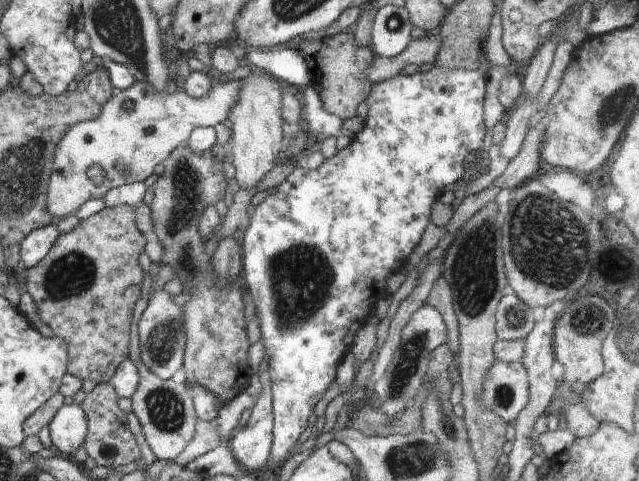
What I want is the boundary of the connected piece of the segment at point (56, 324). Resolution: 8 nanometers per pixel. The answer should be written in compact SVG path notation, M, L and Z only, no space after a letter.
M130 205L105 207L90 218L81 220L71 232L61 234L48 254L36 266L26 270L22 290L29 292L33 298L39 319L65 342L67 373L82 382L89 379L97 384L107 383L119 364L130 355L129 326L133 309L142 297L144 276L139 256L150 239L137 229L135 218L134 208Z

